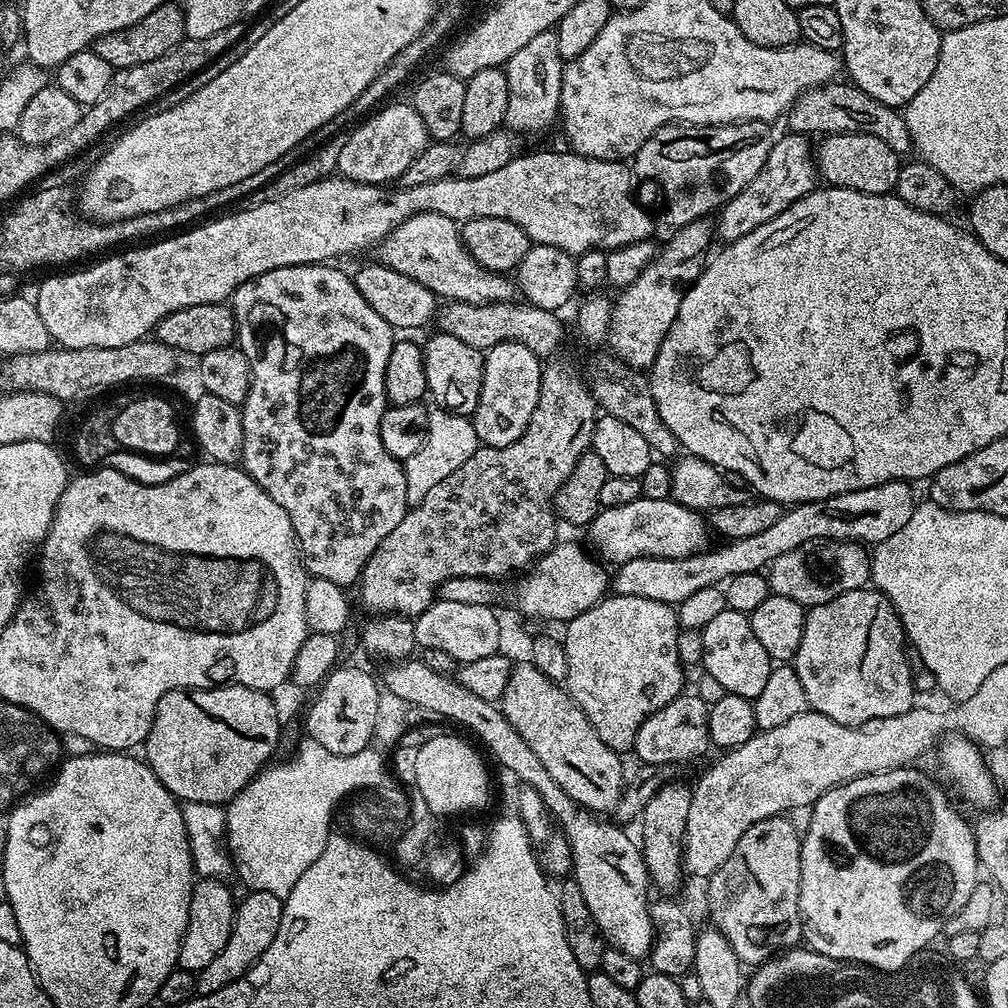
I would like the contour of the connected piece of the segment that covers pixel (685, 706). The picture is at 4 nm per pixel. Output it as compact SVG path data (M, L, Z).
M681 694L662 706L642 726L636 735L634 753L644 766L664 766L660 764L680 764L692 760L704 751L709 751L708 705L694 694Z

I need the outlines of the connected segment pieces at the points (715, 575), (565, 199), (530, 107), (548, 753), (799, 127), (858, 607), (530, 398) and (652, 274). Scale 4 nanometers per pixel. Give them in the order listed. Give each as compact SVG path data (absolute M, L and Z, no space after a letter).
M891 480L853 492L839 492L828 500L815 500L781 511L778 522L750 538L729 540L721 548L709 547L690 558L646 558L639 556L619 565L610 580L610 588L618 596L654 598L656 602L678 605L690 594L703 588L723 585L734 574L759 572L770 566L782 554L790 554L794 546L811 540L852 540L855 544L875 546L890 534L898 534L910 514L914 514L918 500L912 497L913 485L906 480Z
M563 150L563 151L564 152L536 152L533 154L533 156L524 156L524 154L518 154L517 156L513 158L513 160L511 160L510 162L506 162L506 166L502 166L502 170L494 170L493 172L491 172L491 174L482 174L482 178L466 178L465 176L461 176L459 174L453 174L451 176L447 176L447 178L444 180L439 180L438 182L426 182L422 186L412 186L410 188L406 188L403 186L381 186L379 184L359 184L358 182L354 182L353 180L345 180L344 177L339 174L333 174L329 176L327 179L318 180L314 182L312 185L302 186L300 189L292 190L290 194L286 194L284 198L275 199L274 202L264 202L262 206L256 206L253 209L232 210L234 212L229 211L227 214L224 214L224 215L229 214L229 216L221 215L219 218L209 219L207 222L201 223L199 226L192 226L192 227L189 227L187 230L177 231L175 234L169 235L167 238L160 238L160 239L157 239L155 242L145 243L145 244L148 244L145 246L145 248L136 248L140 246L132 246L132 247L129 247L127 250L120 250L120 251L117 251L115 254L105 255L103 258L97 259L95 262L92 262L92 263L97 262L97 264L89 263L87 266L84 266L84 267L89 266L89 268L84 268L81 270L81 272L72 272L76 270L68 270L68 271L65 271L65 272L68 272L65 274L65 276L52 276L49 278L49 280L44 280L41 282L40 289L37 290L36 296L34 295L34 303L35 303L36 309L38 310L38 314L42 318L42 323L44 323L46 326L46 330L48 331L49 337L51 337L51 339L55 341L55 343L59 345L59 347L93 348L94 346L126 346L127 344L133 344L134 342L138 342L139 340L145 339L145 337L147 337L149 333L151 333L153 329L155 329L155 326L159 322L159 320L161 320L162 318L166 318L166 314L174 314L174 310L186 310L186 306L202 306L203 304L225 303L225 301L227 301L229 297L231 297L232 291L234 289L236 289L238 286L242 286L242 282L246 282L247 280L249 280L250 278L254 278L258 274L266 274L270 270L278 270L279 268L285 268L286 266L302 266L303 264L322 264L325 262L336 262L336 259L338 259L339 256L352 256L355 254L355 252L360 252L363 250L363 248L370 247L371 244L372 244L372 247L379 245L380 241L385 240L389 236L389 234L391 234L394 231L394 229L397 228L398 225L400 225L402 222L406 222L406 218L410 218L411 216L413 216L414 214L418 214L419 212L433 212L434 214L442 214L446 218L450 218L451 220L454 220L457 222L473 220L474 218L506 218L510 222L514 222L518 226L522 226L522 230L524 231L524 233L527 234L528 239L529 241L531 241L532 244L545 244L546 246L554 246L558 250L562 250L563 252L569 252L571 256L573 256L574 258L577 256L581 256L582 253L584 252L591 252L593 250L611 250L614 248L621 248L622 246L630 246L634 242L642 242L643 240L647 240L649 239L649 237L653 235L651 233L652 232L652 220L650 217L648 217L647 210L644 209L643 206L640 205L639 202L636 201L634 197L632 197L632 192L630 189L628 189L628 176L630 177L630 172L629 172L629 169L625 167L623 163L617 162L614 160L595 160L594 158L590 158L589 156L580 156L578 153L571 151L571 150Z
M555 31L537 34L514 58L503 65L506 74L506 114L504 124L513 133L544 132L557 123L560 114L560 95L562 94L562 74L566 61L558 50Z
M530 662L517 663L498 707L523 741L534 750L550 777L576 804L593 814L611 813L620 805L626 787L621 753L598 738L584 711L557 681L546 678L546 674Z
M833 82L823 84L821 88L809 88L800 95L786 113L787 131L792 134L820 132L819 134L824 136L837 136L843 132L870 134L874 138L882 138L882 142L886 142L886 146L890 146L895 152L904 154L912 148L910 130L906 130L906 122L897 109L870 98L870 94L866 94L851 82L840 83Z
M865 586L858 590L850 590L850 594L838 594L830 602L822 602L818 606L807 609L802 630L802 646L798 646L798 654L794 661L794 667L798 678L802 678L802 686L806 689L808 707L818 714L826 714L826 718L834 718L834 722L842 722L842 726L858 726L862 722L870 722L874 718L894 718L894 714L906 714L914 707L912 700L912 668L908 665L909 653L906 651L906 637L904 627L894 610L894 606L884 596L883 592L876 591L871 586Z
M502 342L484 352L482 394L471 414L472 425L486 448L510 446L526 430L540 397L541 357L518 342Z
M711 219L695 220L675 229L672 237L659 245L654 259L630 282L630 286L619 289L612 306L612 317L608 323L606 341L612 347L611 355L631 368L651 369L654 358L662 346L662 338L670 330L674 318L678 318L678 306L686 289L700 276L706 263L700 257L714 241L714 224Z

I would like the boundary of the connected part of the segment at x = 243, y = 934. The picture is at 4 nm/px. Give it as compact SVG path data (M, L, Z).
M253 892L237 903L234 922L230 930L230 938L226 938L226 946L214 957L211 962L196 973L196 995L205 996L222 990L226 985L233 984L235 980L243 980L251 973L252 968L266 954L266 946L274 942L274 934L278 934L278 926L282 922L284 901L274 894Z

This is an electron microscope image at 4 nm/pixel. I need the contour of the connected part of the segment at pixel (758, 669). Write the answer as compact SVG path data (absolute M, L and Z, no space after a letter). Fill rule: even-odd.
M725 607L702 630L703 671L710 678L724 687L725 692L738 694L742 698L755 702L758 694L766 686L766 678L770 678L774 662L766 654L766 650L758 643L754 630L750 630L750 622L745 613Z

